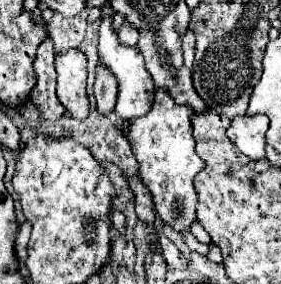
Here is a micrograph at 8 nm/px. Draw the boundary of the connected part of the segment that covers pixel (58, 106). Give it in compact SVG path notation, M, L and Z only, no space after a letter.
M47 38L35 58L35 74L37 74L37 86L31 92L31 102L39 108L41 116L45 120L57 120L65 114L63 104L57 100L55 94L55 66L53 66L55 54L51 38Z

